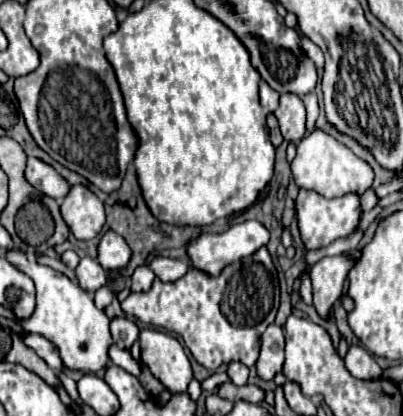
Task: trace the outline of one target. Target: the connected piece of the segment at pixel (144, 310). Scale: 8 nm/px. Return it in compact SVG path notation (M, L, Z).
M262 246L252 256L224 266L218 276L190 266L186 276L176 282L164 284L156 278L148 292L130 294L122 302L122 310L144 324L180 334L196 362L214 372L224 362L234 360L254 366L260 350L260 336L268 324L274 322L278 304L278 274L268 250Z

